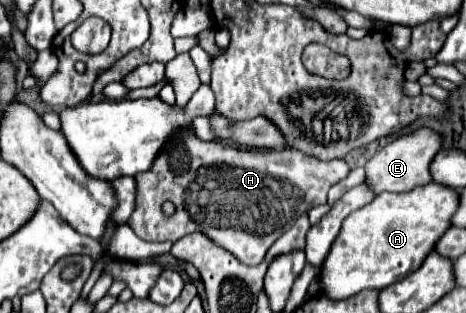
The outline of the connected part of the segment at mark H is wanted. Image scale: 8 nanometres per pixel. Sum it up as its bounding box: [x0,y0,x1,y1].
[129,128,351,266]

